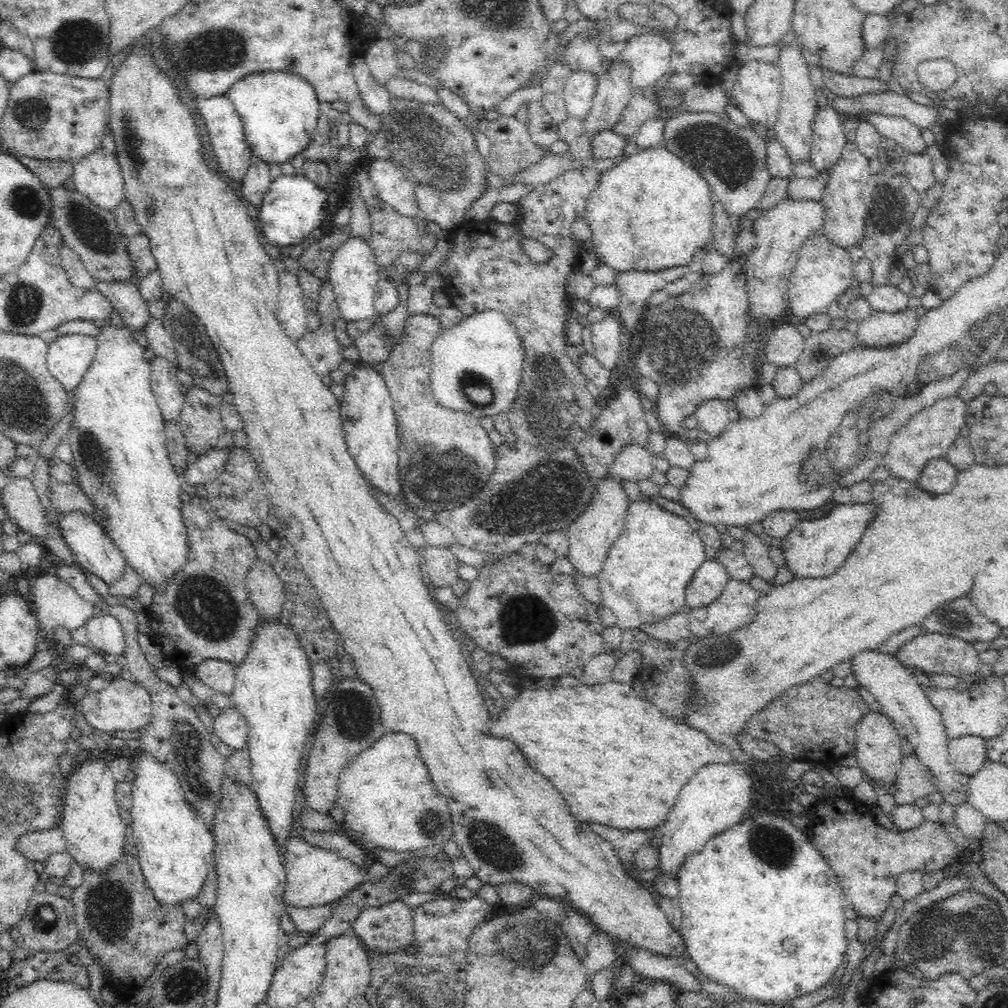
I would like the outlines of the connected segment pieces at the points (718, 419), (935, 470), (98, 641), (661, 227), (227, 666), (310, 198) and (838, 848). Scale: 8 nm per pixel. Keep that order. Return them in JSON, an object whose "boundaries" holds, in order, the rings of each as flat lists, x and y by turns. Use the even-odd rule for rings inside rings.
{"boundaries":[[[712,399,704,401,693,412,697,420,698,429,705,438,718,436,730,424,728,410,730,403]],[[940,457,934,458,926,464,926,468,922,470,920,478,915,483,926,492,946,494,946,490,954,486,957,476,958,470,954,469,946,458]],[[97,611,86,621,88,645,96,653,108,653,122,657,124,631,118,619,106,612]],[[659,145,639,149,601,173,596,188,587,198,584,217,591,230,589,236,597,261,616,272,656,272,686,266,708,249,713,227,713,202,709,184,682,158]],[[207,658,194,665,189,673,215,691,223,694,230,694,233,691,235,666,230,662,222,659]],[[300,172,280,175,269,184,259,207,261,239,280,247,303,242,310,232,319,228,328,208,328,194]],[[842,795,837,796,826,796,825,798,817,798,813,805,807,809,808,819,811,823,809,826,809,836,814,847,820,851,820,854,826,859,830,868,836,873,839,880,839,885,842,887,843,893,845,894,846,903,849,904,856,912,858,917,870,918,870,920,880,921,882,914,888,906,892,904,892,896,897,894,896,892,896,880,898,876,904,871,920,871,921,873,932,872,934,870,944,869,947,864,952,863,956,858,961,856,960,848,956,845,950,835,946,833,941,823,933,821,922,821,916,828,908,829,905,831,894,831,894,829,887,830,880,826,872,813,869,812,868,806,862,806,856,798,848,798]]]}

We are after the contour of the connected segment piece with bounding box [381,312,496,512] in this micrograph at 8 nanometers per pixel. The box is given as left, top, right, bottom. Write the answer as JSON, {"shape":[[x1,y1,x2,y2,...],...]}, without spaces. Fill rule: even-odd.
{"shape":[[427,312,409,314,403,333,400,335,401,339,393,346,381,368,382,377,392,397,397,420,397,432,400,438,398,471,402,492,406,500,415,508,425,508,433,512,450,510,470,500,486,485,496,466,494,445,488,437,488,431,480,425,478,418,474,418,472,414,460,412,458,422,448,422,450,414,454,420,454,412,442,408,434,398,431,378,428,378,431,370,431,366,428,366,431,364,428,350,438,335,442,334,442,329,440,319]]}

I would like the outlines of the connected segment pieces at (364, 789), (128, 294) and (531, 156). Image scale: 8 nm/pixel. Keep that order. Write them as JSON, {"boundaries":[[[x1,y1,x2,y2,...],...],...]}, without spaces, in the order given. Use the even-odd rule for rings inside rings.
{"boundaries":[[[386,733,352,762,348,762,339,776,336,804,343,810,343,822,351,832,372,842,374,847,411,852,446,843,453,837,453,824,447,803,447,798,436,790,417,742,408,734],[420,816,424,816,424,836,418,836]],[[100,282,95,288,112,303,113,310,118,312,129,330,142,332,150,320,147,304,140,296,138,287,133,282]],[[495,116,487,117,477,122,477,130,488,137,491,144,490,150,486,153,487,167,492,174,500,178,512,178,518,172,524,172,542,160,542,156,548,150,536,145,528,133,527,122,520,122,516,116]]]}

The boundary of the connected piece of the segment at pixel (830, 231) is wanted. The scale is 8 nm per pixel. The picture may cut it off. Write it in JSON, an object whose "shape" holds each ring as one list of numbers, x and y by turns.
{"shape":[[848,140,838,162,830,168,829,180,821,198,821,203,825,208,821,232,840,248,847,249,849,246,858,245,864,238,867,208,861,192,867,178,873,173,874,169,870,160,860,152,854,140]]}

